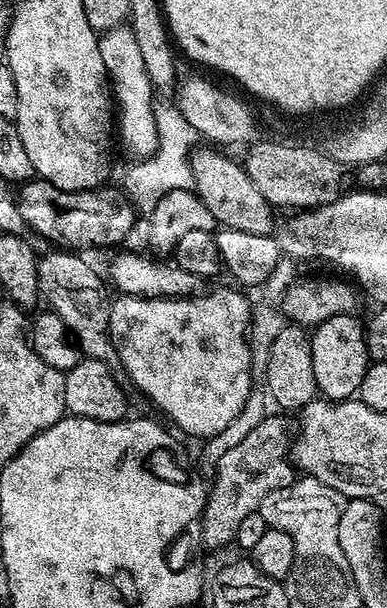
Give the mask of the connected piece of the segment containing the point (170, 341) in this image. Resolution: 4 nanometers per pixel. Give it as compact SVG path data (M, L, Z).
M238 288L235 289L215 289L212 293L204 291L197 297L162 297L161 299L145 299L144 297L119 295L111 302L111 314L109 315L107 328L111 331L111 342L115 345L122 372L127 372L128 379L172 421L170 424L180 434L188 433L189 436L201 437L200 439L208 439L211 436L217 435L225 430L225 427L229 427L229 423L233 422L234 417L245 406L245 401L249 399L249 395L253 390L253 384L251 384L251 380L253 380L251 348L247 342L247 330L251 324L253 305L250 300L247 302L245 294L238 293L238 291L243 291L240 291Z

